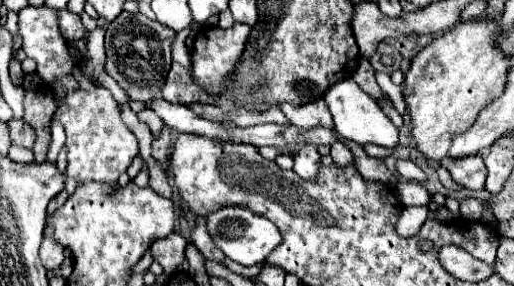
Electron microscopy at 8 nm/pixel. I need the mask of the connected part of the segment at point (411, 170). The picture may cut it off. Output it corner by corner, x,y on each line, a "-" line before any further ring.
397,160
396,171
400,176
409,180
424,182
427,178
423,170
410,160

